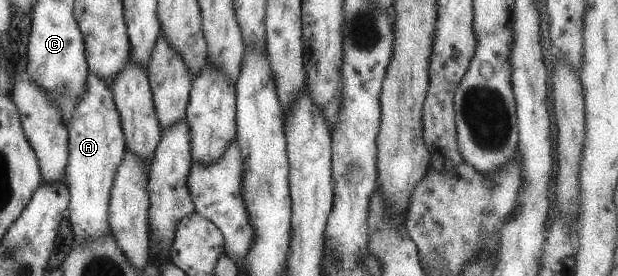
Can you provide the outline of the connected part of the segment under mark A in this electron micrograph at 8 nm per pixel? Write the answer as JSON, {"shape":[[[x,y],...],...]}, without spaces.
{"shape":[[[92,72],[85,79],[83,94],[73,107],[67,127],[67,164],[64,183],[68,190],[68,221],[76,244],[95,240],[110,232],[107,221],[109,191],[116,168],[123,158],[123,133],[111,89]]]}

